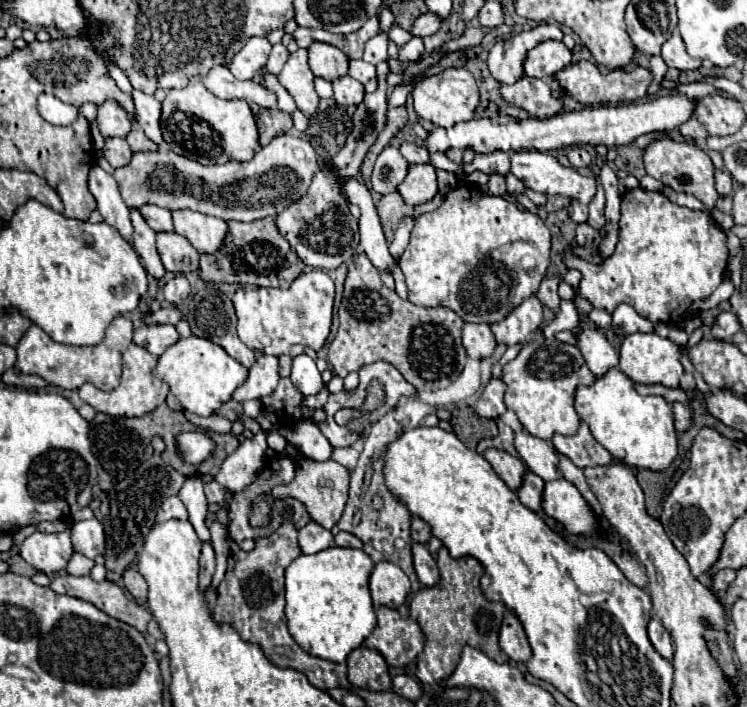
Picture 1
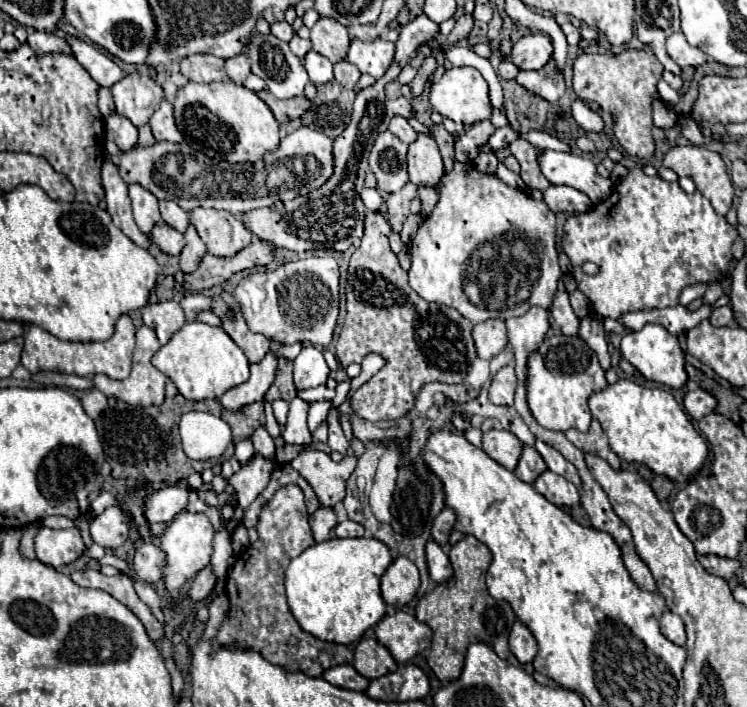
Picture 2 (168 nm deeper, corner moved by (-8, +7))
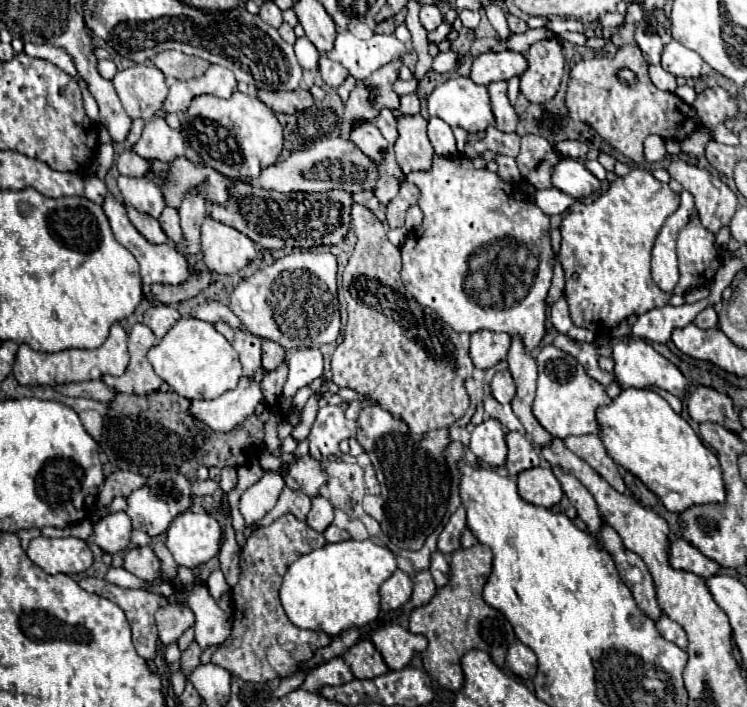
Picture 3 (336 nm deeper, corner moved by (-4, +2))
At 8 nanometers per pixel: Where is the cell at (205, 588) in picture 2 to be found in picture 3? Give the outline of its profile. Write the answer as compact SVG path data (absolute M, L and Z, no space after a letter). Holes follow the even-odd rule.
M186 604L164 606L156 612L158 636L164 646L178 642L182 632L194 624L194 612Z

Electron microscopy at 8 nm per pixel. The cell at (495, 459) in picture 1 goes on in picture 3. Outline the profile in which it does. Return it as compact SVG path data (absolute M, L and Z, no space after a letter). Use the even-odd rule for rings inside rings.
M488 418L474 426L470 434L470 450L486 464L504 466L508 452L504 446L504 426L496 418Z

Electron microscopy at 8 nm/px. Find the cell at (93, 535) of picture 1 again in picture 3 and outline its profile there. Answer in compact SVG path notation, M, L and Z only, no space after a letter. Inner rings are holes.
M126 512L108 514L94 526L94 542L102 550L116 554L126 550L126 546L130 544L130 532L132 532L132 526Z

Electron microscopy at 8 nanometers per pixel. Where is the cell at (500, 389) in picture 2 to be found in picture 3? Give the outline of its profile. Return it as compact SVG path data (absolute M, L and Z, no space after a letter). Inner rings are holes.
M508 370L498 372L498 374L494 376L494 380L492 380L492 394L494 394L494 398L496 398L498 402L502 402L502 404L506 404L506 402L510 402L510 400L514 398L514 394L516 394L516 384L514 384L512 374L510 374Z

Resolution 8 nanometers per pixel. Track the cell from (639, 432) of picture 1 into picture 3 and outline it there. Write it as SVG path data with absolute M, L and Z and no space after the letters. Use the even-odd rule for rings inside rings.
M626 388L620 392L618 398L612 400L612 404L600 408L596 416L602 426L600 438L610 458L628 472L632 472L636 478L640 478L642 484L662 500L668 512L682 514L684 510L700 504L724 504L726 488L716 454L702 444L702 440L696 436L690 424L680 414L676 414L660 394L656 394L654 390Z

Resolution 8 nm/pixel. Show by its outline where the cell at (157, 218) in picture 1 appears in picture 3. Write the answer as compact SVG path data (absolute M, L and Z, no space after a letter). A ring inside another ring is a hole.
M164 208L164 214L160 216L160 226L164 230L164 234L168 236L168 240L172 244L180 244L182 242L182 228L180 228L180 216L176 208Z

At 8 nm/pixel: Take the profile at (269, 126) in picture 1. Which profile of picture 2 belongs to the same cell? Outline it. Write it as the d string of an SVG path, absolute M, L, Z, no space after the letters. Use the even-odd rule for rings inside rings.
M260 91L258 97L270 107L272 115L276 117L276 121L278 121L280 125L284 125L284 123L288 123L288 121L292 121L292 119L302 117L302 115L308 111L308 107L310 107L310 101L308 101L306 97L276 99L276 97L272 97L270 91Z

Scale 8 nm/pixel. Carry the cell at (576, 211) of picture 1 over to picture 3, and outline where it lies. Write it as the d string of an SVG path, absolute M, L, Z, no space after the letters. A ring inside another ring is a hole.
M556 188L536 190L536 206L548 216L562 214L564 210L570 208L570 204L572 204L572 198L562 190L556 190Z

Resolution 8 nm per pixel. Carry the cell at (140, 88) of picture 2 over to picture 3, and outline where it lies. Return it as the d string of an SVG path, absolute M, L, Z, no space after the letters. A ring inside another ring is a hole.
M134 64L120 70L112 82L130 118L150 120L156 110L160 110L160 102L168 96L164 74L154 66Z

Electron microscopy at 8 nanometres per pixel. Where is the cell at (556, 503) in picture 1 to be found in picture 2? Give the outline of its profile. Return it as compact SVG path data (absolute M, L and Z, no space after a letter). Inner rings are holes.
M544 471L536 481L534 481L534 489L544 495L548 501L552 501L556 507L576 507L580 505L580 491L574 483L570 483L568 479L552 473L552 471Z

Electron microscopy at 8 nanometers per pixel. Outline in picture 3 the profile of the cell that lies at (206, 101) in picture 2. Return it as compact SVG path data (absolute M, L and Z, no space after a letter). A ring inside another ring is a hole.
M234 92L228 100L224 98L216 98L216 96L200 96L192 100L192 106L184 112L182 116L182 128L186 132L188 142L192 144L192 148L200 154L200 158L204 158L204 162L214 168L216 172L228 176L228 178L256 178L260 176L260 172L268 166L272 166L280 152L282 152L282 126L276 118L276 114L258 98L250 98L248 94L242 92Z

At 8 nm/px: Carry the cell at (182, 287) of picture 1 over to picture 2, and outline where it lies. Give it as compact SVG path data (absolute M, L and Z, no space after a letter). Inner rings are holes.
M192 225L184 235L186 235L186 247L180 253L180 269L182 269L182 273L194 273L206 253L206 245L200 241L200 237L198 237L196 229L192 229Z

